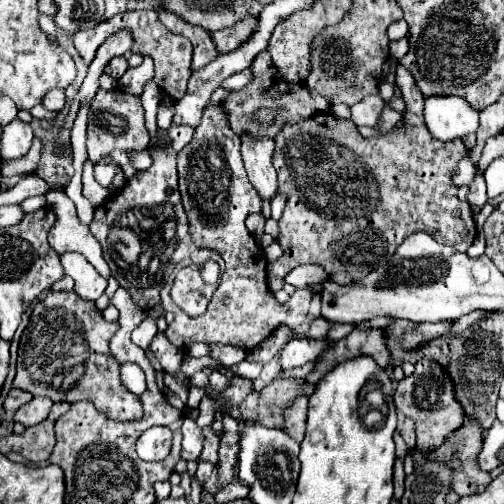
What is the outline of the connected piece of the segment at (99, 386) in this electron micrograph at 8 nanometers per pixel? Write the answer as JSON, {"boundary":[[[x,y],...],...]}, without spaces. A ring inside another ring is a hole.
{"boundary":[[[50,292],[44,300],[40,300],[32,314],[30,324],[26,326],[20,348],[18,348],[18,370],[14,378],[14,388],[26,390],[32,396],[48,396],[54,402],[80,402],[88,400],[96,404],[104,416],[110,420],[140,420],[144,408],[140,404],[140,396],[132,394],[120,380],[120,362],[110,354],[110,338],[118,332],[118,322],[108,322],[98,310],[96,302],[82,300],[76,292]]]}

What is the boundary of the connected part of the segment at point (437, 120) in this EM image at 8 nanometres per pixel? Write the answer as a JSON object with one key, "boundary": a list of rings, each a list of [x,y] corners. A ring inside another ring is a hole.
{"boundary":[[[432,96],[432,98],[426,98],[424,118],[426,118],[426,126],[428,126],[430,134],[438,140],[444,140],[444,142],[454,140],[454,138],[462,138],[470,132],[476,132],[476,128],[478,128],[478,110],[468,106],[466,100],[460,98],[460,96]]]}

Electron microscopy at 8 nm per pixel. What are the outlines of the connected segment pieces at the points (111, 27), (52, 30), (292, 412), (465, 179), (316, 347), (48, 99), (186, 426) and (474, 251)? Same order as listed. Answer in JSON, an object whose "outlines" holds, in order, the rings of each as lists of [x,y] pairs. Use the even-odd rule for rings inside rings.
{"outlines":[[[[126,10],[126,12],[120,12],[114,18],[110,18],[106,22],[100,22],[96,26],[96,30],[80,32],[72,40],[74,40],[74,46],[76,46],[78,54],[82,56],[82,60],[86,64],[90,64],[92,58],[94,58],[94,54],[96,54],[96,50],[98,50],[98,46],[110,34],[114,34],[114,32],[118,32],[122,28],[132,28],[132,36],[134,36],[132,52],[150,54],[154,58],[155,75],[153,81],[162,88],[163,92],[172,96],[174,100],[180,100],[184,96],[184,92],[186,92],[188,78],[192,76],[192,42],[188,42],[186,38],[176,36],[168,28],[164,28],[164,24],[158,20],[158,16],[156,16],[154,10]]],[[[39,15],[38,23],[40,28],[49,35],[50,38],[56,38],[56,25],[52,16]]],[[[306,394],[298,396],[290,406],[284,408],[284,434],[292,436],[296,442],[304,438],[306,430],[306,408],[308,408],[308,398]]],[[[466,156],[466,158],[462,158],[462,160],[458,162],[452,180],[454,180],[456,186],[470,186],[470,184],[474,182],[474,176],[476,176],[476,166],[474,166],[472,160]]],[[[294,338],[290,340],[282,352],[280,352],[280,368],[298,368],[304,366],[310,360],[316,360],[324,348],[326,348],[326,340],[314,340],[314,338]]],[[[52,90],[52,92],[48,92],[48,94],[44,96],[44,100],[42,100],[42,106],[44,106],[46,110],[50,110],[50,112],[60,112],[60,110],[64,110],[64,106],[66,106],[66,96],[64,96],[64,92],[62,92],[62,90]]],[[[186,418],[182,424],[182,460],[198,460],[200,452],[202,452],[202,444],[204,444],[204,436],[200,426],[192,420]]],[[[478,231],[472,246],[467,251],[467,254],[472,258],[480,257],[484,254],[486,247],[486,238],[483,231]]]]}

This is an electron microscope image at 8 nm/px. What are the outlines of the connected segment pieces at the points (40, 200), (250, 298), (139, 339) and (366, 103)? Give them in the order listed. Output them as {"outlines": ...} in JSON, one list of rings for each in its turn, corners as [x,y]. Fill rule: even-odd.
{"outlines":[[[[44,195],[29,197],[19,205],[25,213],[35,212],[46,206],[46,198]]],[[[210,102],[206,106],[200,128],[194,130],[190,144],[186,144],[178,152],[178,178],[184,210],[190,214],[192,240],[198,246],[218,250],[226,260],[226,270],[222,274],[222,282],[218,284],[208,304],[208,310],[196,318],[180,310],[170,300],[170,286],[164,286],[160,294],[160,304],[168,306],[166,310],[174,312],[174,322],[166,330],[170,342],[180,350],[186,350],[192,342],[232,344],[244,350],[252,350],[262,340],[266,340],[278,326],[300,326],[306,320],[310,292],[307,288],[297,288],[290,304],[280,304],[270,294],[266,280],[266,254],[262,254],[262,248],[256,244],[244,224],[248,214],[262,210],[262,200],[244,172],[244,162],[240,156],[240,138],[230,128],[228,112],[224,110],[222,102]],[[224,296],[230,296],[232,300],[224,304]]],[[[152,310],[146,312],[146,320],[132,332],[132,342],[136,346],[140,346],[142,350],[148,350],[150,348],[150,342],[154,340],[158,328],[156,328],[156,322],[152,318]]],[[[378,94],[366,96],[364,100],[356,102],[350,106],[350,114],[352,114],[352,122],[356,126],[374,126],[378,120],[378,114],[384,106],[384,100]]]]}

